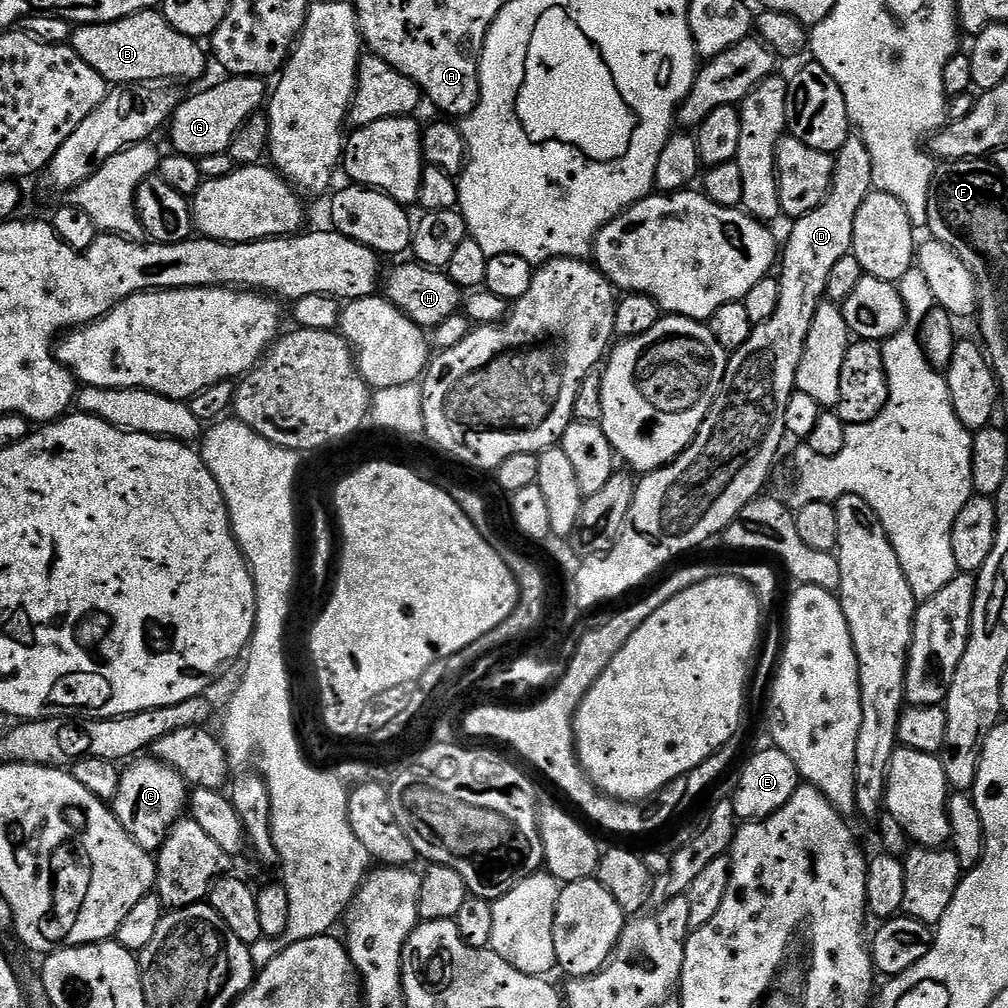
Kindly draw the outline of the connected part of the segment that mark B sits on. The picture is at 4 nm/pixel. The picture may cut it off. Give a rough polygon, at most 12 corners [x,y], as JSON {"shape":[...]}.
{"shape":[[163,11],[81,24],[70,46],[112,86],[196,80],[199,39]]}

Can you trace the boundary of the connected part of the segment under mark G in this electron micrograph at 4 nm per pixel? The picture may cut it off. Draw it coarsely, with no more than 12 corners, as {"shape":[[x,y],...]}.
{"shape":[[224,78],[181,99],[173,153],[227,152],[266,104],[265,81]]}

